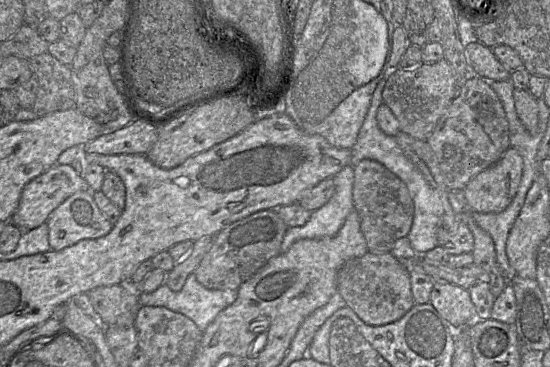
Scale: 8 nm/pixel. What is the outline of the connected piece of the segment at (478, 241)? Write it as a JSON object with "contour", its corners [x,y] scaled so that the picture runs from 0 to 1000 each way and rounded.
{"contour":[[[844,515],[818,520],[827,526],[829,540],[836,548],[842,564],[842,575],[847,578],[845,583],[829,583],[829,599],[845,605],[862,643],[862,676],[858,684],[862,717],[882,717],[885,722],[904,725],[896,651],[887,632],[884,632],[865,608],[865,602],[858,591],[858,575],[862,572],[856,569],[847,548],[847,540],[844,534]]]}

